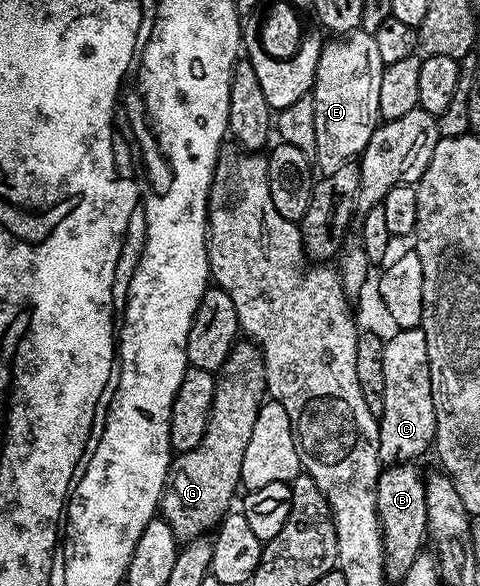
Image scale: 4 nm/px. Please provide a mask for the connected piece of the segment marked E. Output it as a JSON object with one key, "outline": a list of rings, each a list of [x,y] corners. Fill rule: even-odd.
{"outline":[[[349,32],[321,47],[310,93],[314,102],[314,164],[321,173],[333,172],[338,166],[355,161],[366,150],[374,130],[380,127],[378,94],[382,94],[385,67],[378,54],[378,42],[370,32]]]}

